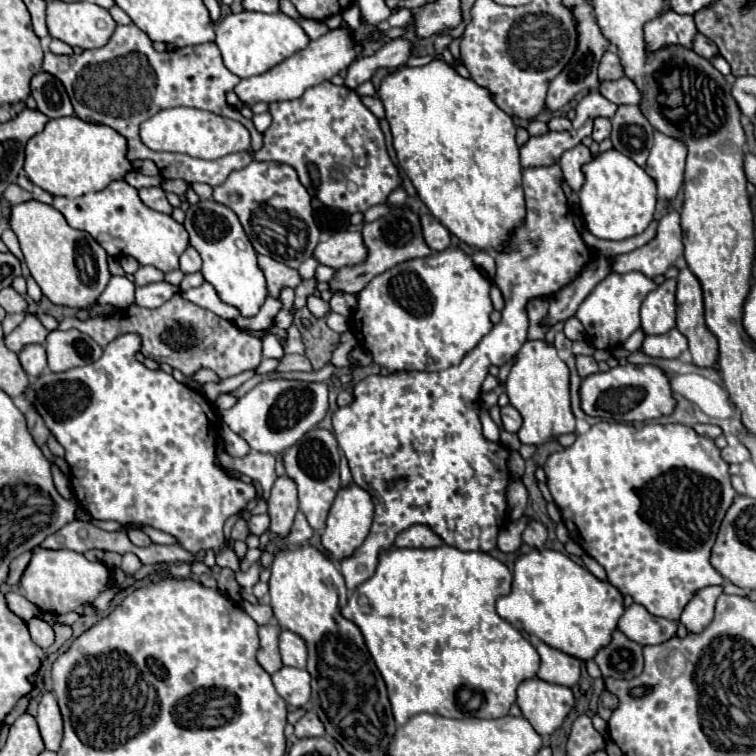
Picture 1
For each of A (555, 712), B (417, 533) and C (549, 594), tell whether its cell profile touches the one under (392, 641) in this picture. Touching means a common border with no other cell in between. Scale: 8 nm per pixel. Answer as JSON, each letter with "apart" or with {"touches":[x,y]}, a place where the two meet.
{"A":{"touches":[520,683]},"B":{"touches":[418,547]},"C":{"touches":[504,618]}}

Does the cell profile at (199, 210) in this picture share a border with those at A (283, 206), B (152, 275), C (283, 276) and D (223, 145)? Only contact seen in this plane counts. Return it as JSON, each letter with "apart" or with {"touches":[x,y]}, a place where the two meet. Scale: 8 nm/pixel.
{"A":{"touches":[239,221]},"B":"apart","C":{"touches":[264,275]},"D":"apart"}

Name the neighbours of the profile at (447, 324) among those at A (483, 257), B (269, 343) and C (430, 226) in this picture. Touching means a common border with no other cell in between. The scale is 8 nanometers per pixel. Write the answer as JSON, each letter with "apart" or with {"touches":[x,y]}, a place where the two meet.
{"A":{"touches":[478,268]},"B":"apart","C":{"touches":[441,250]}}

